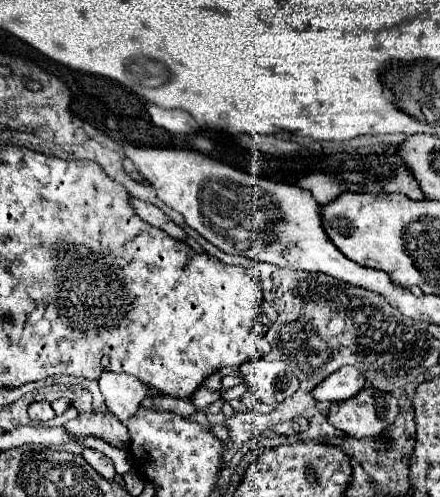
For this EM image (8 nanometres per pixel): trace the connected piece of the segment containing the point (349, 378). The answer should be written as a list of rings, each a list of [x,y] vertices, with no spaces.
[[[341,367],[341,371],[335,371],[313,389],[313,397],[317,401],[341,403],[355,397],[363,387],[365,377],[357,371],[357,367]]]

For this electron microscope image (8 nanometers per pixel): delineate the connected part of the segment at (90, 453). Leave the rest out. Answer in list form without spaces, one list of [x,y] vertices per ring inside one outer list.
[[[85,449],[85,451],[83,451],[83,457],[85,457],[85,461],[87,461],[99,475],[103,475],[107,481],[111,481],[111,479],[115,477],[115,467],[113,467],[111,459],[107,459],[103,453],[93,451],[93,449]]]

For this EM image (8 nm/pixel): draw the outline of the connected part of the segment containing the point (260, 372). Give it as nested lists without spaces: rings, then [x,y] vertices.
[[[247,361],[241,367],[247,389],[253,393],[255,401],[265,405],[279,405],[297,391],[297,377],[291,367],[283,361]]]

